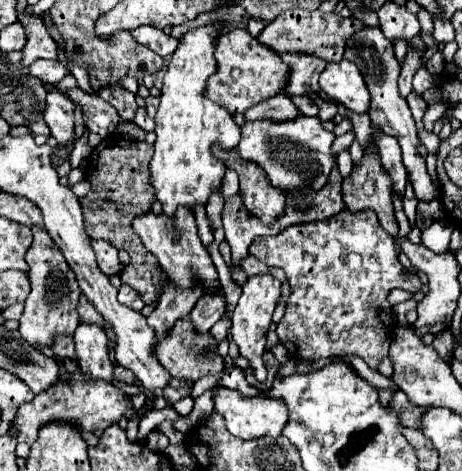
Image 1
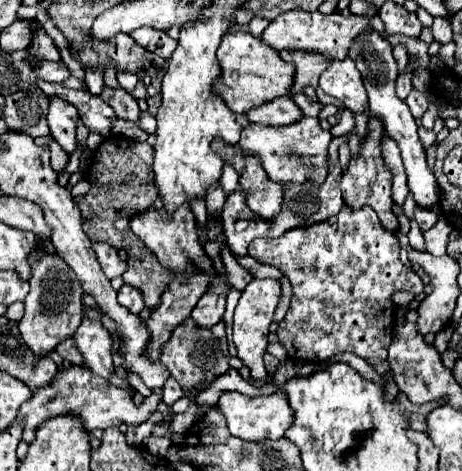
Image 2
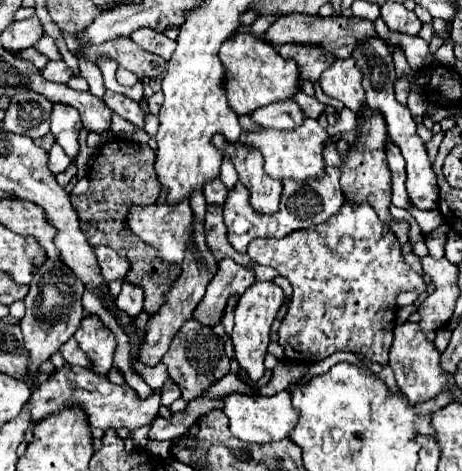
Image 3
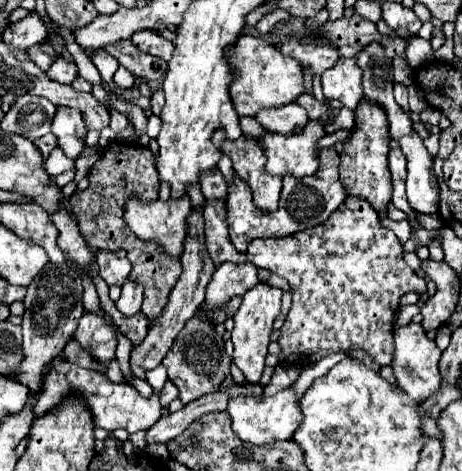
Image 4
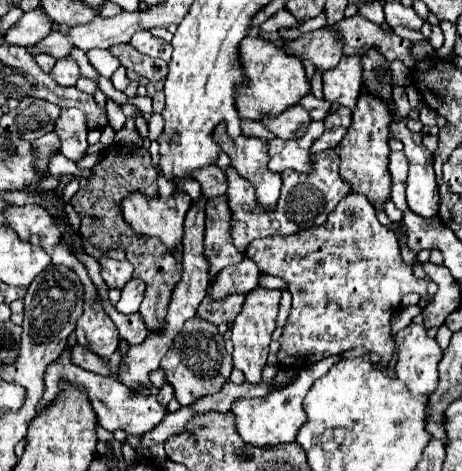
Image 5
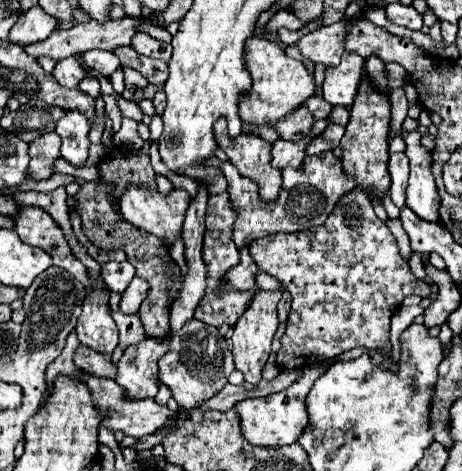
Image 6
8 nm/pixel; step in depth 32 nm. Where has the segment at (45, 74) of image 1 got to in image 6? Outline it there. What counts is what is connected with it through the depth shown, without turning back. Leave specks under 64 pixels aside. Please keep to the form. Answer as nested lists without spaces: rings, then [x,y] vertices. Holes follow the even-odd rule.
[[[68,58],[68,60],[60,60],[54,68],[56,82],[60,82],[64,88],[76,88],[80,84],[82,78],[86,78],[86,72],[82,70],[82,66],[78,64],[76,58]]]

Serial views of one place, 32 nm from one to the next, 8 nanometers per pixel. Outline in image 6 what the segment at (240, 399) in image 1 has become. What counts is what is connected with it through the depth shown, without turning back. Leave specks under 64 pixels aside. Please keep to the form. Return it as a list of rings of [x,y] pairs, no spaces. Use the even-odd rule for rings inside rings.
[[[322,364],[308,366],[304,370],[304,376],[296,384],[292,384],[288,390],[276,392],[266,398],[242,400],[240,404],[236,404],[236,410],[240,412],[244,438],[254,446],[286,446],[286,444],[298,442],[298,438],[310,424],[308,412],[306,412],[306,396],[310,392],[314,380],[318,376],[322,376],[322,372],[326,372],[326,370],[328,370],[328,366],[322,366]]]

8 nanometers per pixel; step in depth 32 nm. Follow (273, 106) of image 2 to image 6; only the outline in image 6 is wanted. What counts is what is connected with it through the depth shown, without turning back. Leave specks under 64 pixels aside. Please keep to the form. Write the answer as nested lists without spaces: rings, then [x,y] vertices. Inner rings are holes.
[[[298,108],[296,112],[292,112],[292,116],[280,120],[280,124],[276,124],[274,130],[278,130],[284,140],[302,140],[310,134],[312,124],[314,124],[314,116],[310,114],[310,110]]]

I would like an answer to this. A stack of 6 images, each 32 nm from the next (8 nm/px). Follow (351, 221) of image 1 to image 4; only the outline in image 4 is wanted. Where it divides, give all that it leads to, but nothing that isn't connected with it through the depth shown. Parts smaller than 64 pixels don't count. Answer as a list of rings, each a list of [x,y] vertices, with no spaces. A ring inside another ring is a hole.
[[[348,196],[346,202],[330,216],[326,224],[310,230],[290,234],[286,238],[258,238],[248,244],[248,260],[258,268],[266,268],[288,280],[292,290],[292,308],[280,332],[280,364],[308,366],[334,352],[350,352],[356,348],[366,350],[380,366],[392,362],[394,332],[392,314],[398,312],[400,296],[406,292],[424,294],[424,280],[402,260],[402,244],[392,230],[380,224],[378,212],[360,196]]]

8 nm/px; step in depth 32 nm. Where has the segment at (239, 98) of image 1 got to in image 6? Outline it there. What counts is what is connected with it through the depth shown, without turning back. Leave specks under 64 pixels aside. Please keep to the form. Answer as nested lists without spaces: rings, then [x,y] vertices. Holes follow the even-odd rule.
[[[252,38],[246,44],[246,64],[252,74],[252,90],[240,102],[242,122],[254,126],[272,126],[288,112],[300,108],[316,92],[314,76],[300,60],[286,56],[284,48],[264,38]]]

